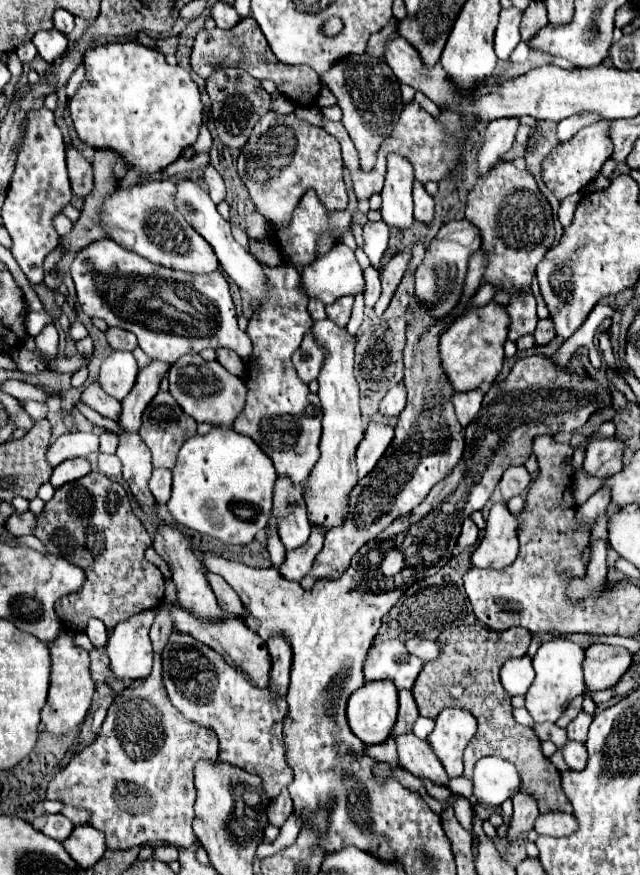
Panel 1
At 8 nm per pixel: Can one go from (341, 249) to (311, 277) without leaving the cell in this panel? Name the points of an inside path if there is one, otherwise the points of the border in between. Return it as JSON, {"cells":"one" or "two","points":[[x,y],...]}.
{"cells":"one","points":[[313,277]]}

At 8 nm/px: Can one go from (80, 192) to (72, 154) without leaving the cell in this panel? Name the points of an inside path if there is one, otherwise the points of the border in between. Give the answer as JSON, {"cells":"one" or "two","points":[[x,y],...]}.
{"cells":"one","points":[[78,173]]}

